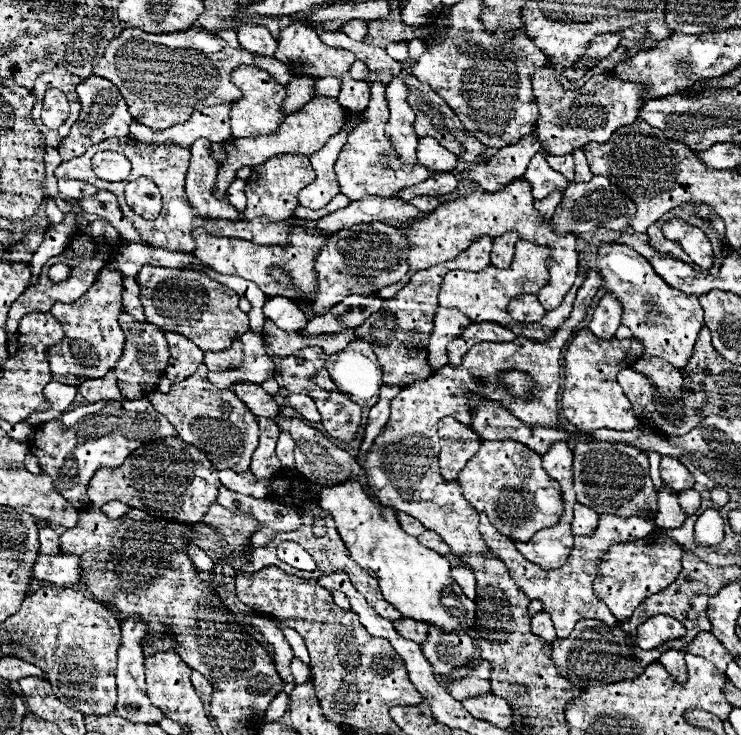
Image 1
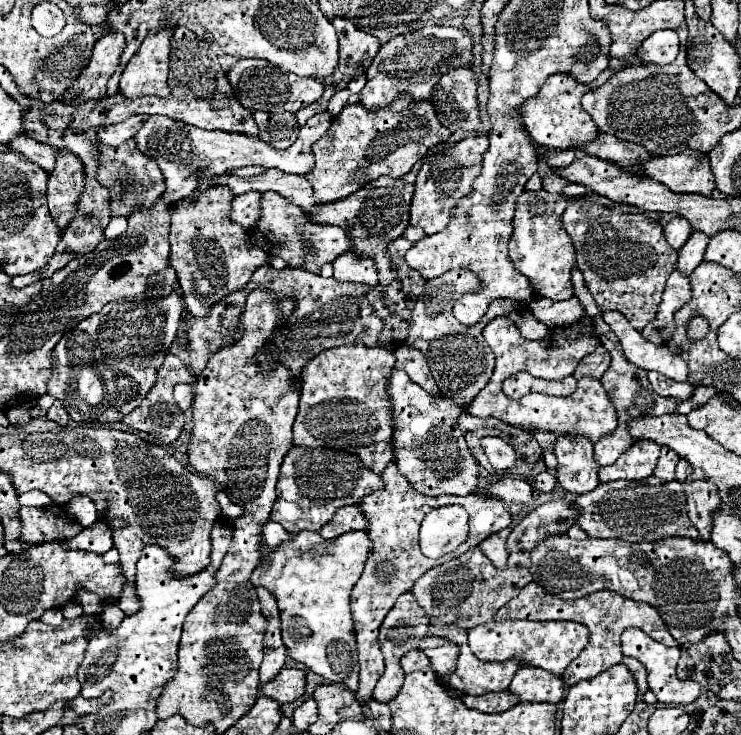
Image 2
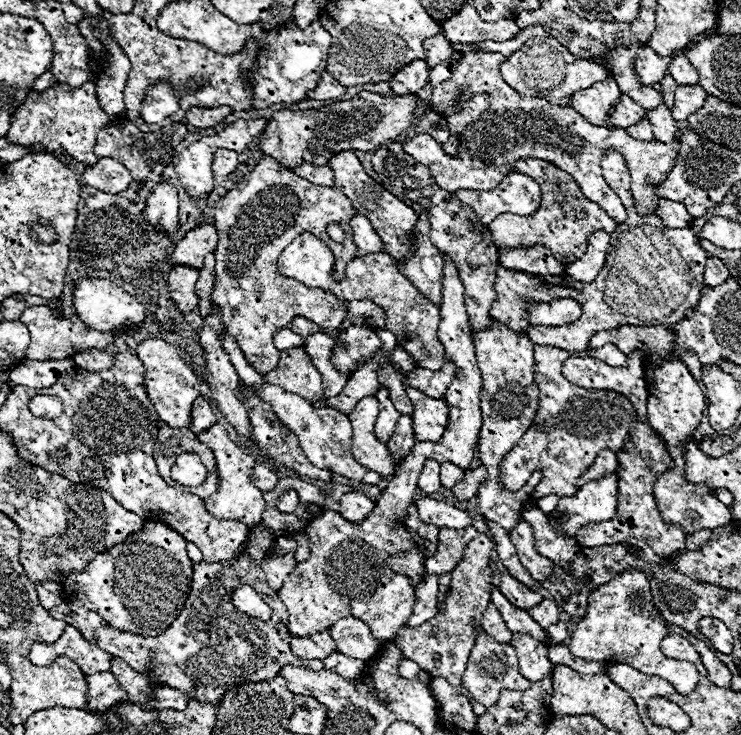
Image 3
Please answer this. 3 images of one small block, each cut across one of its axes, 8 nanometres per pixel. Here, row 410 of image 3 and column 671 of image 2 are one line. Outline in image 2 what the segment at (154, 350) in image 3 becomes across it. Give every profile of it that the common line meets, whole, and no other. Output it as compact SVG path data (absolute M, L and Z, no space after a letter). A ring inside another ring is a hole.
M686 150L676 156L654 156L644 164L644 174L678 194L710 196L714 190L708 156L698 150Z

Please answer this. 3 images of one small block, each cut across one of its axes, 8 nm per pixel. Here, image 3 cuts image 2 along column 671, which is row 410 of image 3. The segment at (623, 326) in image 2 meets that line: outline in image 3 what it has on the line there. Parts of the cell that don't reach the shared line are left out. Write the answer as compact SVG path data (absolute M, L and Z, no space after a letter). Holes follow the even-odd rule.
M374 396L360 400L348 416L350 416L352 428L354 428L354 436L352 436L354 458L362 466L378 472L384 478L392 476L394 460L392 460L386 444L378 442L378 438L374 434L374 422L378 416L378 400Z

